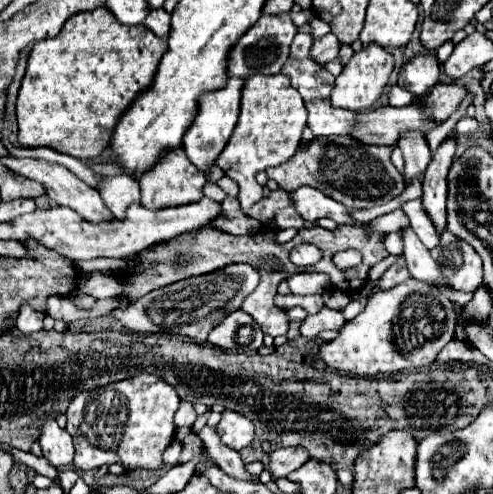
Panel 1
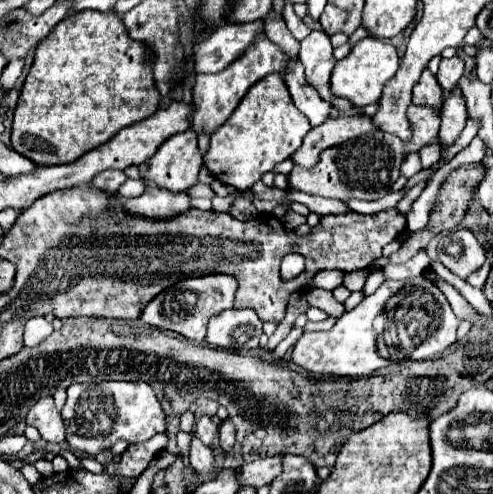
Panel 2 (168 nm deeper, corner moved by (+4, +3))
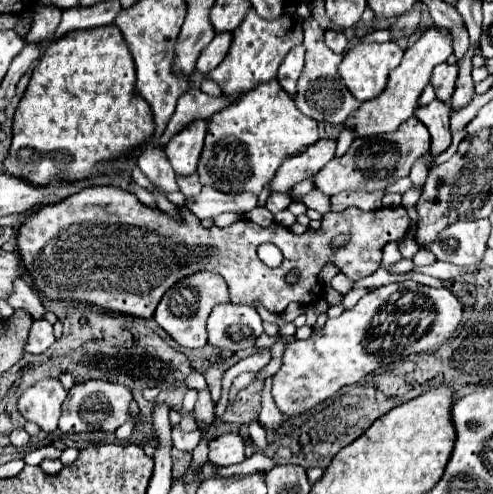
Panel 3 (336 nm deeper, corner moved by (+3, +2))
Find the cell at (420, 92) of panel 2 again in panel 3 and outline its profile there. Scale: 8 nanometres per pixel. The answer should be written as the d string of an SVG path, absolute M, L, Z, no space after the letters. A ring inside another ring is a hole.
M434 99L432 103L428 105L420 105L414 113L430 131L432 135L432 149L430 149L430 163L432 159L446 151L450 141L452 141L452 135L450 135L450 129L448 129L448 123L450 123L450 107L438 99Z

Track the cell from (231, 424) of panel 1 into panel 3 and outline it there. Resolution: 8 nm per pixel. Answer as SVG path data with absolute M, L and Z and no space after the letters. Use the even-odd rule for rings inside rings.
M224 433L210 441L210 461L220 467L240 463L244 457L244 441L238 433Z

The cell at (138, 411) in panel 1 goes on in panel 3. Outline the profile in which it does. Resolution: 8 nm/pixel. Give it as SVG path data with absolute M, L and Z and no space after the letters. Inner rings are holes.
M84 381L70 389L64 405L62 405L62 417L58 429L62 433L92 433L92 431L104 431L114 433L120 425L130 421L130 403L132 403L132 391L124 385L114 385L108 381Z

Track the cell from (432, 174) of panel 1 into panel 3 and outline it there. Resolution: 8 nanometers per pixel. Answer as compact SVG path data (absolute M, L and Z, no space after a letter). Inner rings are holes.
M470 47L470 51L464 55L464 59L458 61L458 69L460 69L460 75L458 75L458 81L456 81L456 89L454 89L454 95L450 99L450 109L452 111L460 111L462 107L466 107L472 99L474 99L474 81L472 81L472 63L470 59L474 57L476 49Z

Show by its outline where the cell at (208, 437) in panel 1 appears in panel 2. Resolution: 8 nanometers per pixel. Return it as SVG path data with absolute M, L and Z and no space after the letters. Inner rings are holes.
M207 414L197 420L197 424L195 424L195 436L203 444L207 444L207 446L211 446L215 442L215 438L217 438L217 426L215 426L215 422Z

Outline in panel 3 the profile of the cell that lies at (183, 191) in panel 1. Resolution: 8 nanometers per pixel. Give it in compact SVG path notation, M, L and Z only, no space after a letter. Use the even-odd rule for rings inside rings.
M196 121L190 129L182 129L182 133L174 135L166 145L166 157L176 175L192 175L196 173L198 159L204 147L206 121Z

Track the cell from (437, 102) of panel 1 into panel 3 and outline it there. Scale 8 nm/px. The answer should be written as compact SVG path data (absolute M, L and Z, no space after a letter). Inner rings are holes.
M410 117L394 133L356 137L346 155L330 159L326 167L312 177L312 181L316 189L320 189L330 197L344 191L382 191L396 179L406 177L410 173L412 163L420 155L426 155L428 151L430 151L430 133L426 125L422 125L422 121L418 121L416 117Z

